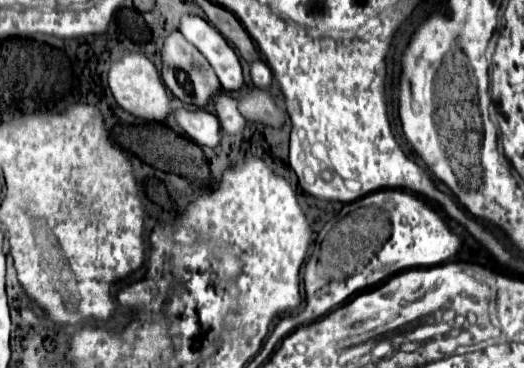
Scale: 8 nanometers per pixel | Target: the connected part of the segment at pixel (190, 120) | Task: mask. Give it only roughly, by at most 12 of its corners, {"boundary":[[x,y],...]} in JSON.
{"boundary":[[177,110],[177,124],[197,144],[219,146],[221,124],[207,110]]}

